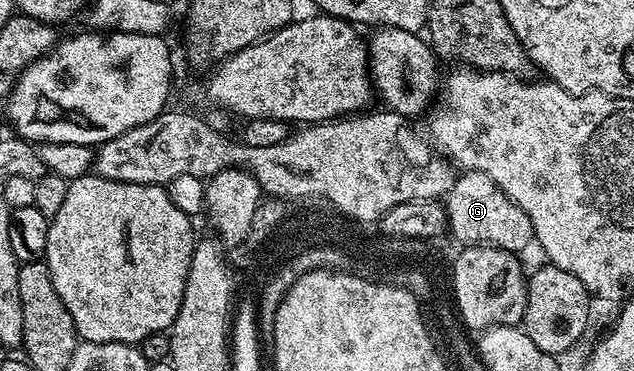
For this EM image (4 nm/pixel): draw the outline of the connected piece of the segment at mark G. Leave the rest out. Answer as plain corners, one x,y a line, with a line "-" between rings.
479,170
465,171
459,175
444,198
449,233
463,245
496,246
502,250
523,253
533,243
534,228
531,218
515,205
492,180

